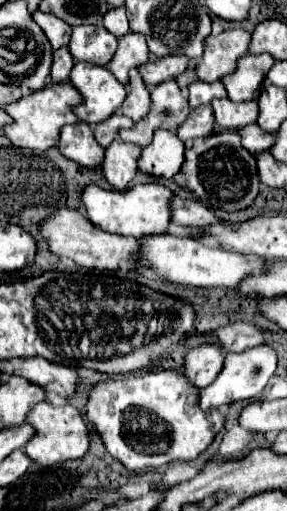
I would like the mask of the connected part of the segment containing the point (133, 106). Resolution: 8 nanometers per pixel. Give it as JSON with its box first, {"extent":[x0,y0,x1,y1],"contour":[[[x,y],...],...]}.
{"extent":[121,68,149,122],"contour":[[[133,68],[129,72],[129,94],[125,98],[125,104],[121,106],[121,114],[129,116],[133,122],[141,120],[149,112],[149,90],[145,88],[139,72]]]}

